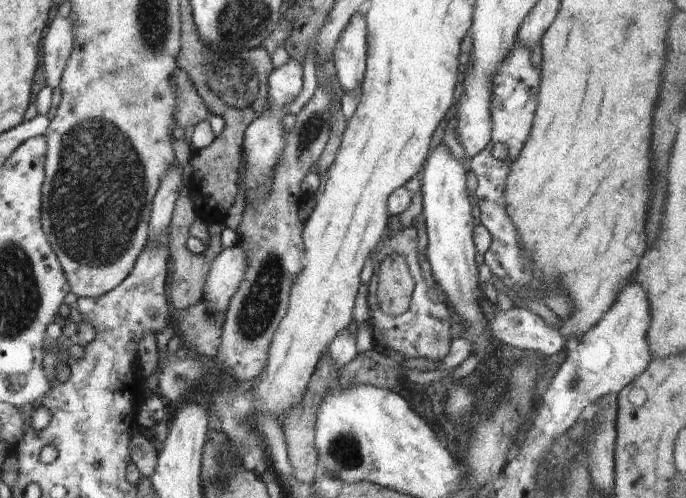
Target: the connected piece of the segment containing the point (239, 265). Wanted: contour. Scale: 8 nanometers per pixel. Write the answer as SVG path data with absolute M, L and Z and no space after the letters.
M238 240L230 248L223 248L211 262L202 294L214 315L227 312L229 302L238 290L248 265L246 249Z

